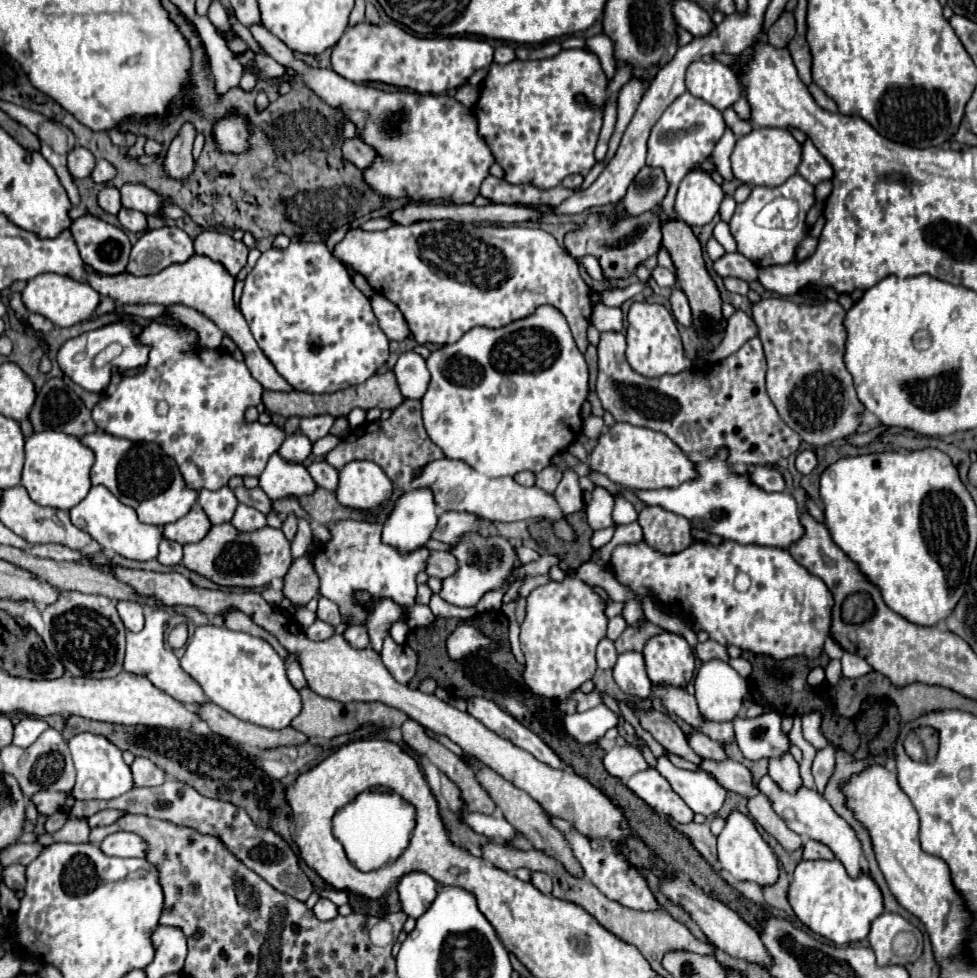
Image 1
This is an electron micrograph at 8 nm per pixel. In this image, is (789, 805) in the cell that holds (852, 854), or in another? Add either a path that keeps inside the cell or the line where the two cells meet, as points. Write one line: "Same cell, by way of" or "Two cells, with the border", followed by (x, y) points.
Same cell, by way of (798, 807)

